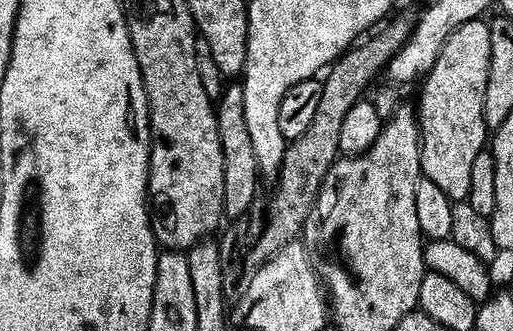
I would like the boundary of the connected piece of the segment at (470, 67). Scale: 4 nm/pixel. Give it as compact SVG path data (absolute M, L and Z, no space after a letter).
M479 18L458 25L419 84L420 107L415 108L415 113L420 122L420 170L423 178L434 181L453 201L467 200L474 157L485 150L490 135L482 117L486 77L490 73L490 26L484 22Z

